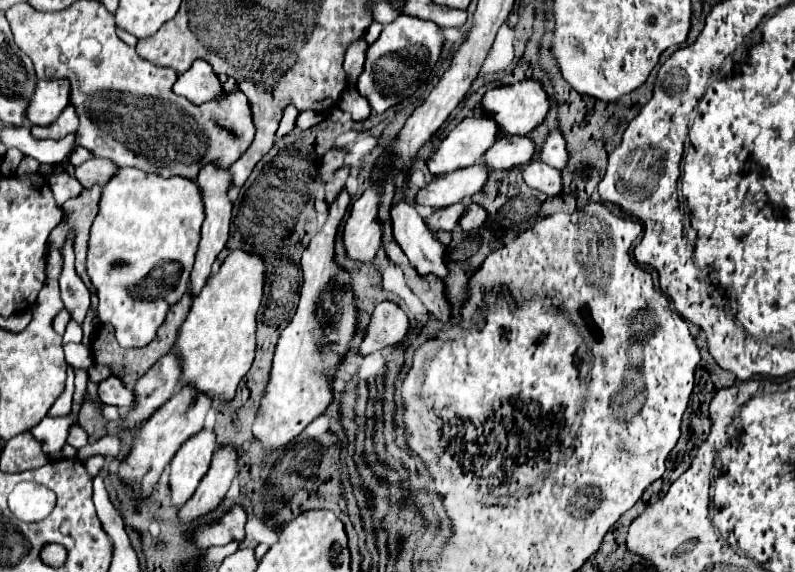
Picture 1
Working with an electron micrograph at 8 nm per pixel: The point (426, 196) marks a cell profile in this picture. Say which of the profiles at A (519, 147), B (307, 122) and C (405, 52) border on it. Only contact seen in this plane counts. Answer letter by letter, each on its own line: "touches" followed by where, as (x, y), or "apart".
A: touches (484, 167)
B: apart
C: apart

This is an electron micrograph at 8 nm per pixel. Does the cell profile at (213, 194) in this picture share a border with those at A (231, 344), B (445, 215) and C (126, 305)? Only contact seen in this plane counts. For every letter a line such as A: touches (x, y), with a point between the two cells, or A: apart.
A: touches (206, 282)
B: apart
C: touches (200, 230)

